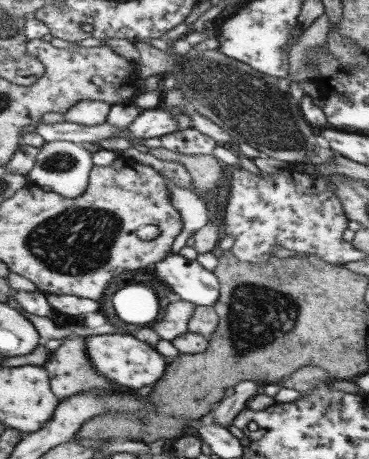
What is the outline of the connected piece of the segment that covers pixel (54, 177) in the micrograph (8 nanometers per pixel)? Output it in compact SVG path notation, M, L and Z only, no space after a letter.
M48 141L40 150L37 162L27 175L30 183L41 186L43 189L52 189L64 197L76 199L80 197L89 186L92 168L92 155L80 142Z

